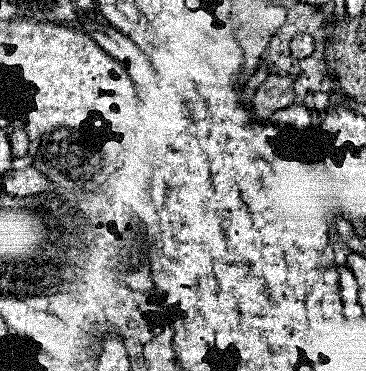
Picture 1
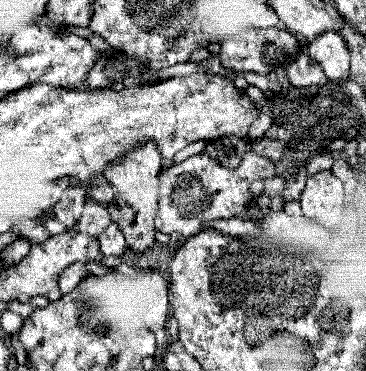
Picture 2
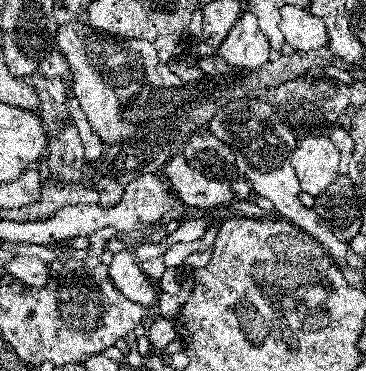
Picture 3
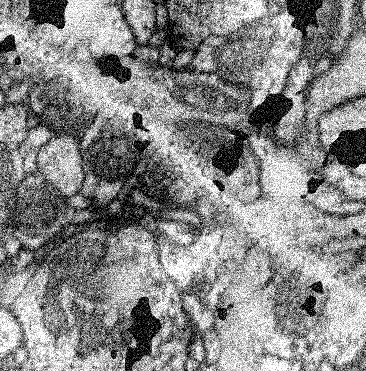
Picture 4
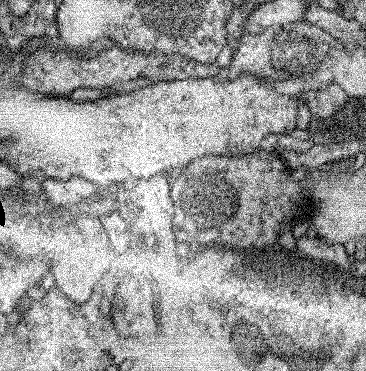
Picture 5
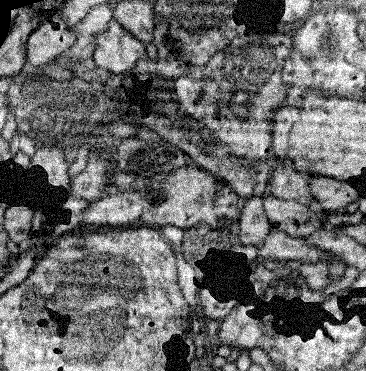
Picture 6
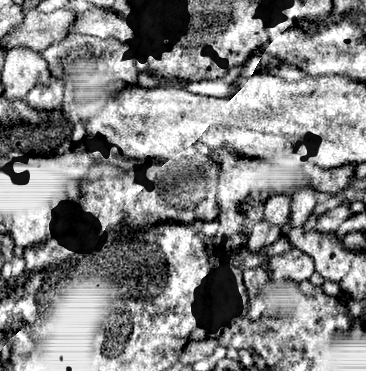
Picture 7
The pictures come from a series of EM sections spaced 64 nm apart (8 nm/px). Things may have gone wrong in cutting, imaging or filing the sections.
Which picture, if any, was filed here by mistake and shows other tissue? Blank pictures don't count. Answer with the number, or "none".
1

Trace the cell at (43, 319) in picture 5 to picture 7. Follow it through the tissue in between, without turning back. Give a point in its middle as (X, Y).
(303, 339)

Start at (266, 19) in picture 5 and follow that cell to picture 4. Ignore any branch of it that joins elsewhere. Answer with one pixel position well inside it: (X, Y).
(139, 13)

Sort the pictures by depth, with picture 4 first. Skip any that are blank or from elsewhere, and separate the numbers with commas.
4, 3, 6, 2, 7, 5

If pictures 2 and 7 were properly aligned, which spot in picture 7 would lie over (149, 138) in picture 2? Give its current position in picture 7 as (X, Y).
(226, 126)

